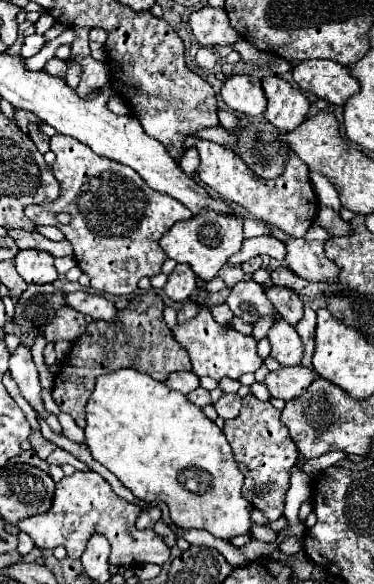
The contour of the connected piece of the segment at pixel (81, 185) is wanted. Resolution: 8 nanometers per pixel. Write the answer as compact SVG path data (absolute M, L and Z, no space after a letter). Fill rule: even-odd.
M56 134L50 138L50 150L56 154L52 166L62 186L62 194L50 204L28 205L26 216L34 224L56 226L74 246L78 268L90 276L90 286L98 292L122 296L138 290L138 280L160 272L166 260L158 240L178 220L190 220L190 210L172 196L152 190L132 168L94 154L86 144ZM58 212L72 216L68 226L56 220Z

